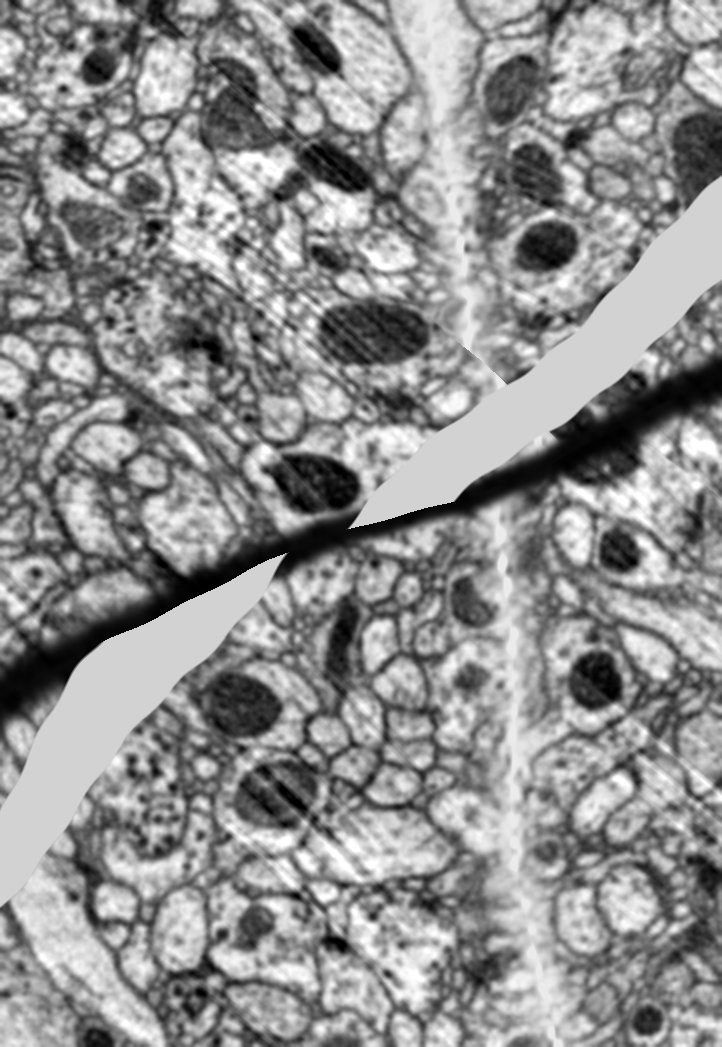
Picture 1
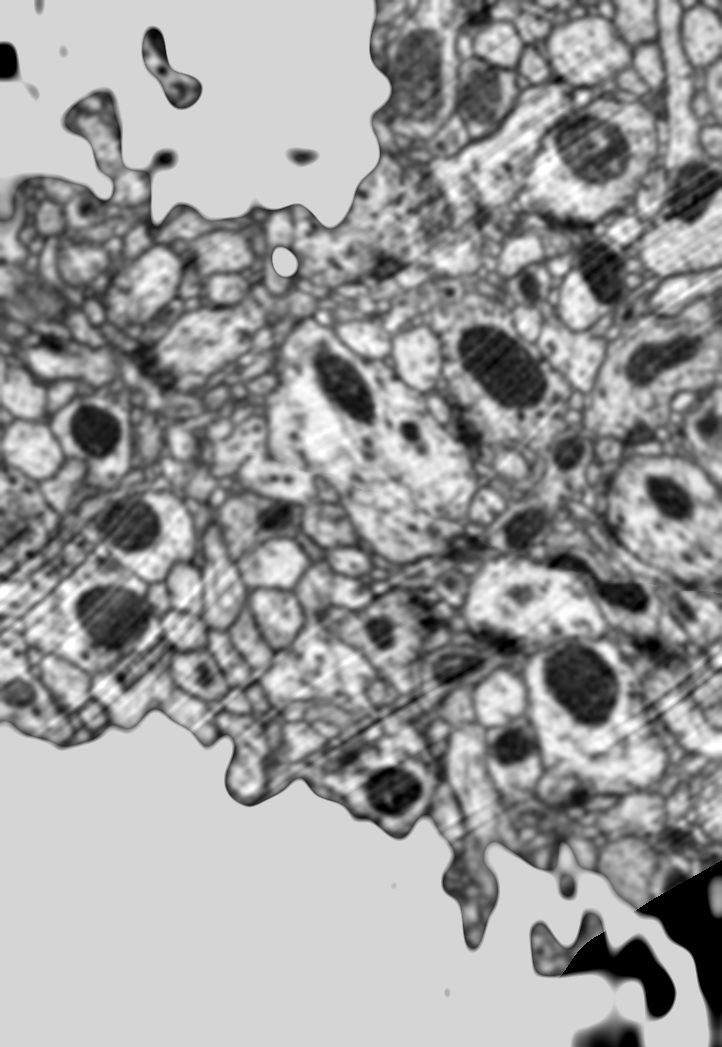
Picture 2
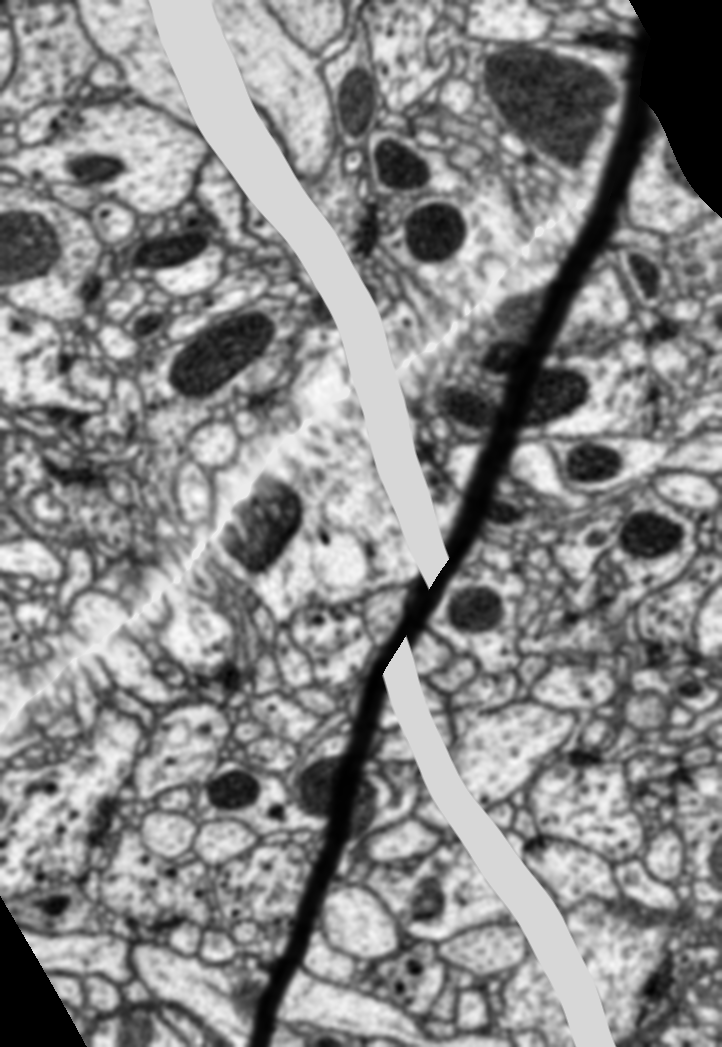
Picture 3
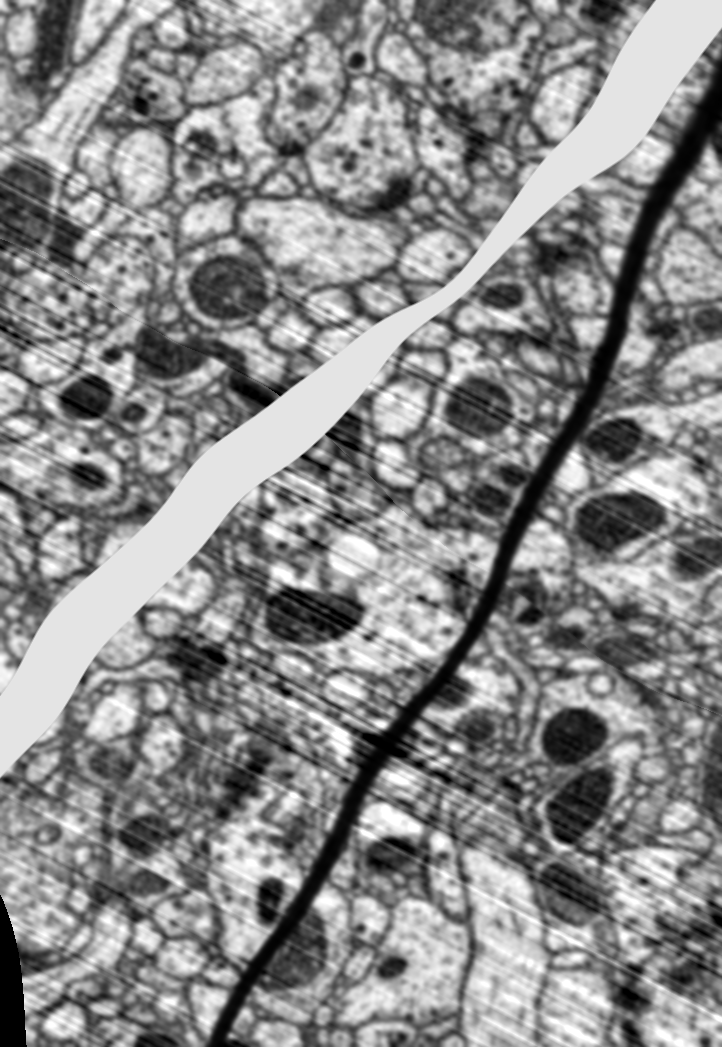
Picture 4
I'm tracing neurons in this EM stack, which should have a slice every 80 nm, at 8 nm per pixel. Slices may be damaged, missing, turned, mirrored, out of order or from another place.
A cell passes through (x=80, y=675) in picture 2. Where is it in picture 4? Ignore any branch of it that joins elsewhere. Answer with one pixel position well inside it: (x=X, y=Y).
(x=202, y=221)

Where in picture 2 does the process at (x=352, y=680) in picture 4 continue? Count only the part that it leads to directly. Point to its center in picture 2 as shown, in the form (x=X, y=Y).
(x=416, y=358)

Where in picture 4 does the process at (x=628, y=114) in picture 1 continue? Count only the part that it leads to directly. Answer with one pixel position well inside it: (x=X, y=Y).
(x=679, y=815)

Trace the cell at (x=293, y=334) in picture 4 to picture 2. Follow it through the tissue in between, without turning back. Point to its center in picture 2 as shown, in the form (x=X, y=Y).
(x=185, y=589)

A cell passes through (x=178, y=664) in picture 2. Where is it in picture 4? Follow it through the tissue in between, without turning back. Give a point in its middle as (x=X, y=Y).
(x=379, y=297)

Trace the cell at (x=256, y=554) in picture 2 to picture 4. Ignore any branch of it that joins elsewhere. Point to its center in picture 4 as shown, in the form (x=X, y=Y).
(x=392, y=466)

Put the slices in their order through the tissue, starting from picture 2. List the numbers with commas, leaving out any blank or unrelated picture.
2, 1, 3, 4

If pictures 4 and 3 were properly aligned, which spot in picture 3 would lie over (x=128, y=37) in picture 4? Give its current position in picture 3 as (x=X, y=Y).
(x=436, y=1034)

